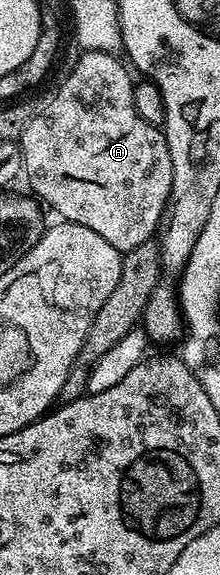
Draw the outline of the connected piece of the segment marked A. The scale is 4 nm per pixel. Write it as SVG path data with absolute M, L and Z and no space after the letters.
M87 50L79 53L79 55L79 58L74 62L74 67L70 70L70 75L59 84L58 91L53 91L50 94L48 104L34 117L32 124L28 124L28 128L24 128L20 139L24 178L30 181L31 188L43 198L41 201L47 207L50 205L58 213L59 219L84 224L84 228L92 228L92 232L104 236L104 240L108 240L108 244L112 244L112 248L125 252L136 248L136 244L151 241L159 233L162 215L166 213L168 196L172 192L172 180L174 179L172 156L166 143L165 133L159 127L148 124L148 120L144 120L144 116L140 116L140 112L136 112L136 104L134 103L135 79L130 78L131 71L128 69L127 63L121 57L118 59L118 56L114 54L105 54L95 50Z

